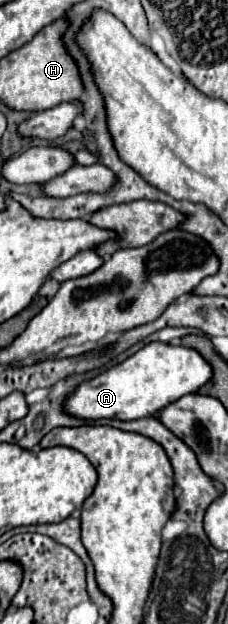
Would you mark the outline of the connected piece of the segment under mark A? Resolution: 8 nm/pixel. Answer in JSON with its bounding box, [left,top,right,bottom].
[64,341,212,421]

